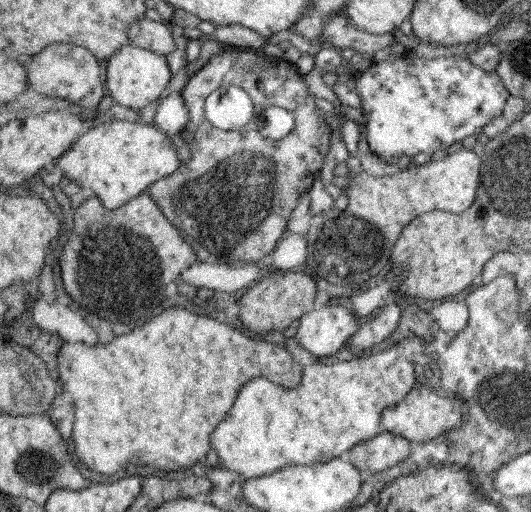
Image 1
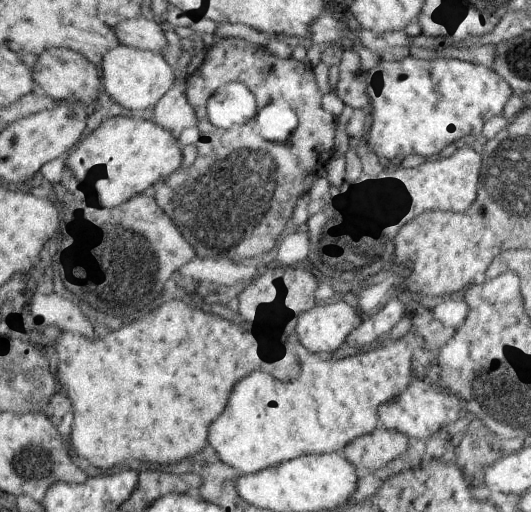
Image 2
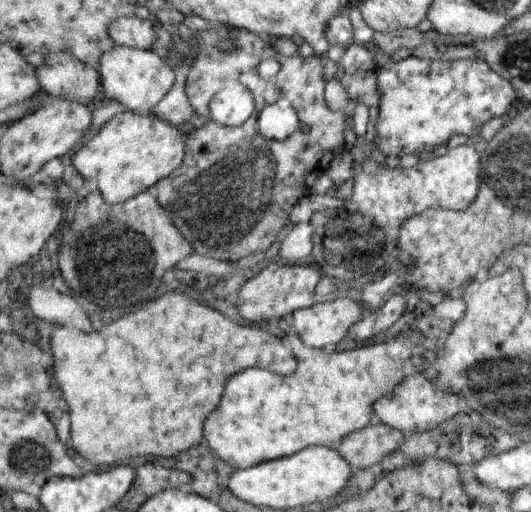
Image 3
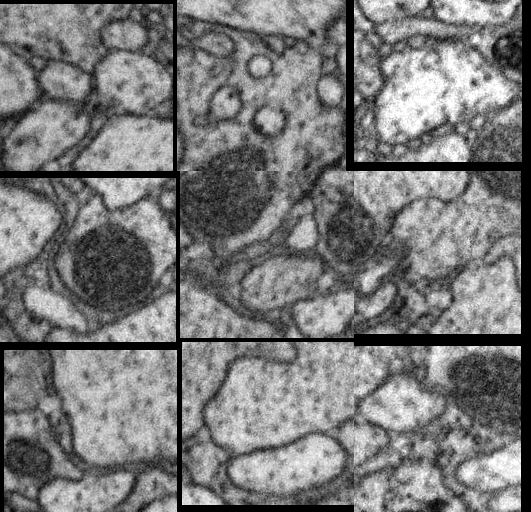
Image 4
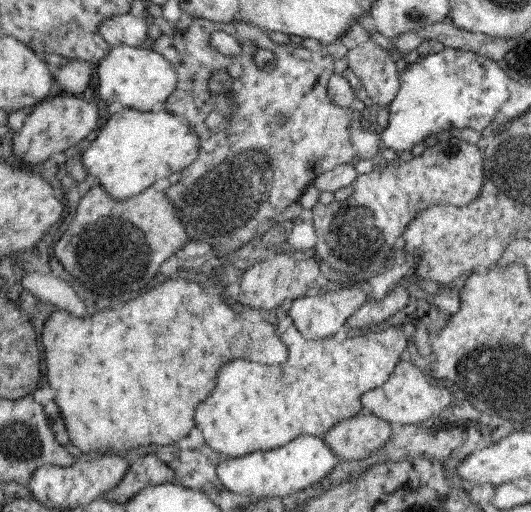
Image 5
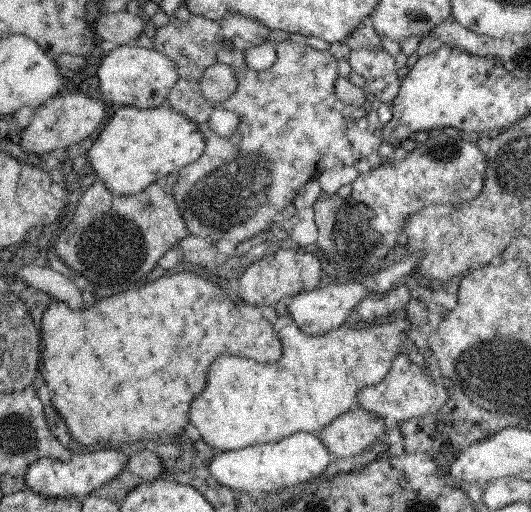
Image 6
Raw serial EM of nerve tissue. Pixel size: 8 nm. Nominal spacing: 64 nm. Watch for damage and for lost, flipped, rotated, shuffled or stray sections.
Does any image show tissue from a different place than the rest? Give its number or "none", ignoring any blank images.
none

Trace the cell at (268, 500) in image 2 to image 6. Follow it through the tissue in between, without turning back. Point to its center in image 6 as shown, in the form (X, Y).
(266, 468)

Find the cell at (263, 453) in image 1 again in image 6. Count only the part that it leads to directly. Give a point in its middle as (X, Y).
(249, 404)

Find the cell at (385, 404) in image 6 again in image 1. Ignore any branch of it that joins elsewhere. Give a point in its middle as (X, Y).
(422, 417)

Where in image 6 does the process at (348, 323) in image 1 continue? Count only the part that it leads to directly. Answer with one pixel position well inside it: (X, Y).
(318, 312)

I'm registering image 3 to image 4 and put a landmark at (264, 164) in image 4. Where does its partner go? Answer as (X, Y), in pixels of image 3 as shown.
(272, 164)

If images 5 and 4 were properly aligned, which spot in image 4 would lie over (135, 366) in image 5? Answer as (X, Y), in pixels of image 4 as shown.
(139, 374)

